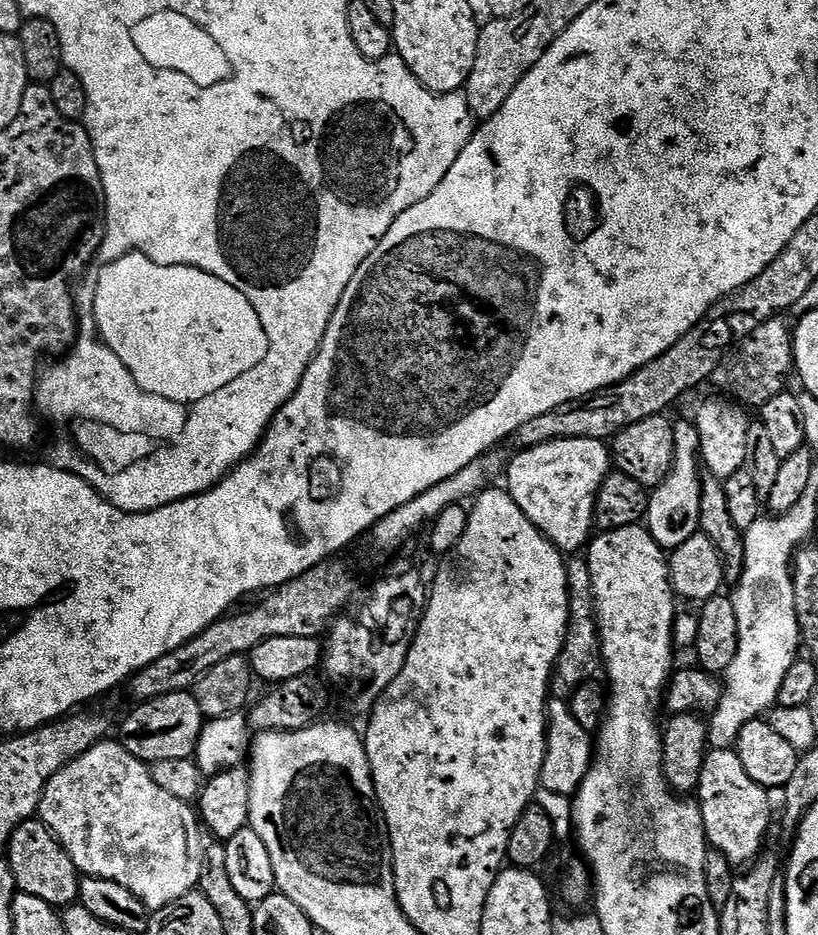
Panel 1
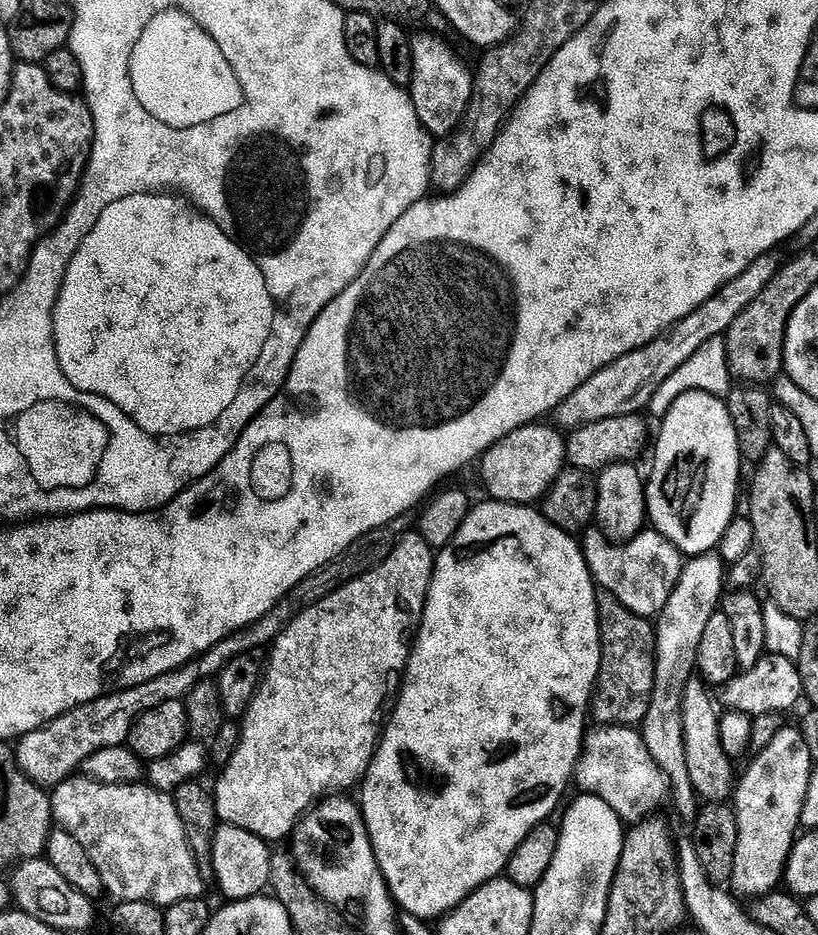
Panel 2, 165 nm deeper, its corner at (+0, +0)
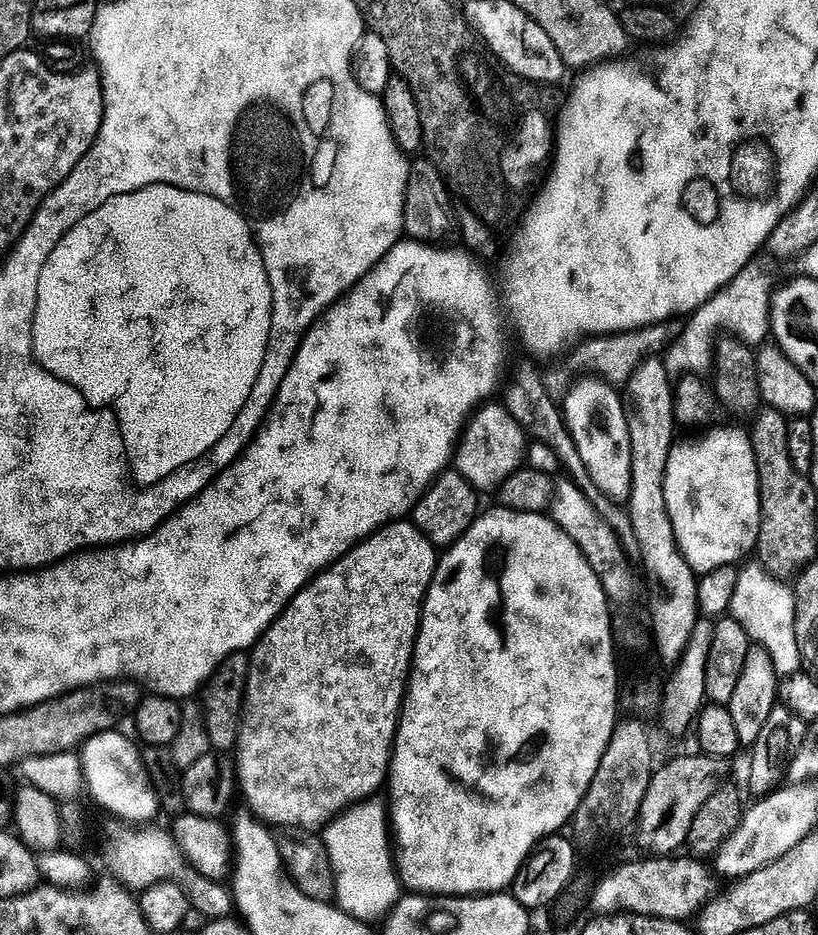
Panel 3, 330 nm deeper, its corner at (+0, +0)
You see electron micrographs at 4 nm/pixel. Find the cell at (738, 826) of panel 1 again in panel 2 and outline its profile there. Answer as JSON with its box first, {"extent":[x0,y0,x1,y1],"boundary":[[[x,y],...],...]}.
{"extent":[681,679,734,806],"boundary":[[[691,679],[685,686],[681,716],[690,782],[693,783],[693,789],[699,799],[713,806],[727,801],[733,795],[734,776],[732,780],[733,761],[722,750],[720,738],[721,713],[716,712],[715,706],[712,705],[712,698],[707,691],[709,692],[709,689],[703,679]]]}

